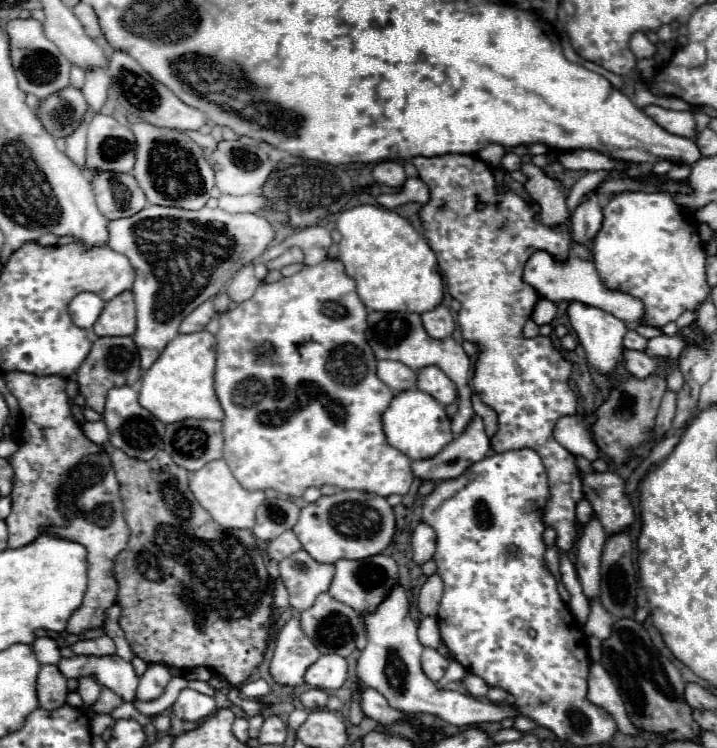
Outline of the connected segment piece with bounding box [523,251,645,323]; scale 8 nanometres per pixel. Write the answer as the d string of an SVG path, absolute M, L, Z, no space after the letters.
M535 251L525 263L523 281L529 283L537 291L537 295L543 299L581 301L585 305L593 305L593 307L599 307L607 313L613 313L623 323L639 323L639 321L643 321L643 315L645 315L645 307L637 297L605 287L605 283L599 279L599 273L595 271L595 265L591 261L581 261L579 257L569 255L567 259L559 261L557 257L553 257L547 251Z

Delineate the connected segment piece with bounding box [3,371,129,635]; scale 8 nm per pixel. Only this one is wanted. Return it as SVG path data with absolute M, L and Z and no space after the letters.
M13 371L3 375L7 389L17 397L19 409L21 409L21 427L19 427L19 449L13 457L9 457L9 463L15 471L13 477L13 509L11 515L5 519L9 527L9 547L25 547L33 543L43 533L53 533L57 537L63 537L67 541L81 543L87 549L87 563L89 563L89 587L83 597L81 607L71 615L67 631L73 635L81 635L89 629L103 629L107 609L117 599L117 579L113 573L115 557L125 549L129 539L129 529L123 519L121 511L121 497L119 497L119 485L113 477L113 467L109 463L109 457L105 449L91 443L79 423L71 415L69 397L65 393L67 379L59 375L45 375L37 377L23 371Z

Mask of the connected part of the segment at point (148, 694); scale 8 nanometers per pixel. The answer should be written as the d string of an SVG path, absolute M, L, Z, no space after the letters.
M149 665L147 671L139 679L137 699L155 701L157 697L161 697L161 693L163 693L165 685L169 683L169 679L171 679L171 673L163 665Z

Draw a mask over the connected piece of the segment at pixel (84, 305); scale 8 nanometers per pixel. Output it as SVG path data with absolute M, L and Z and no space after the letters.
M85 291L85 293L79 293L77 297L73 297L73 301L69 303L69 315L77 327L91 329L99 317L103 305L105 305L105 301L101 297Z

